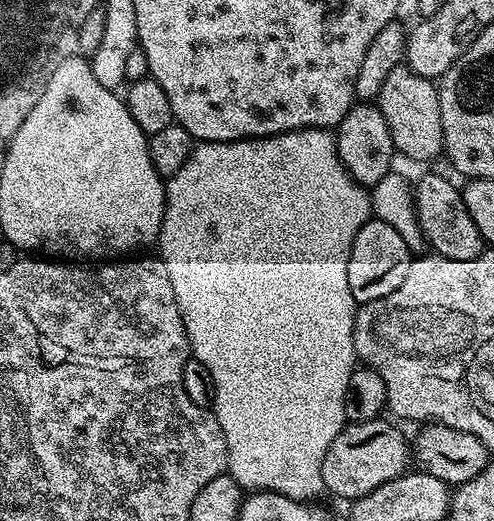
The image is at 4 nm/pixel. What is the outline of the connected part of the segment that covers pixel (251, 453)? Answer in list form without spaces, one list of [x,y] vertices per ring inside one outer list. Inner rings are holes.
[[[330,129],[290,130],[268,138],[243,138],[240,142],[200,142],[176,174],[166,179],[165,185],[167,203],[157,239],[157,254],[163,259],[165,268],[169,268],[173,296],[185,324],[191,354],[205,364],[205,368],[209,368],[209,376],[213,376],[213,413],[221,424],[221,432],[225,432],[226,473],[247,492],[272,490],[298,502],[318,499],[315,497],[324,493],[321,464],[325,460],[325,452],[329,452],[329,444],[333,444],[344,426],[348,425],[345,392],[349,392],[349,380],[357,368],[353,344],[357,303],[353,292],[349,292],[349,248],[353,244],[353,236],[357,236],[357,232],[361,232],[363,225],[373,217],[371,195],[353,180],[353,176],[349,176],[341,164],[335,135]]]

